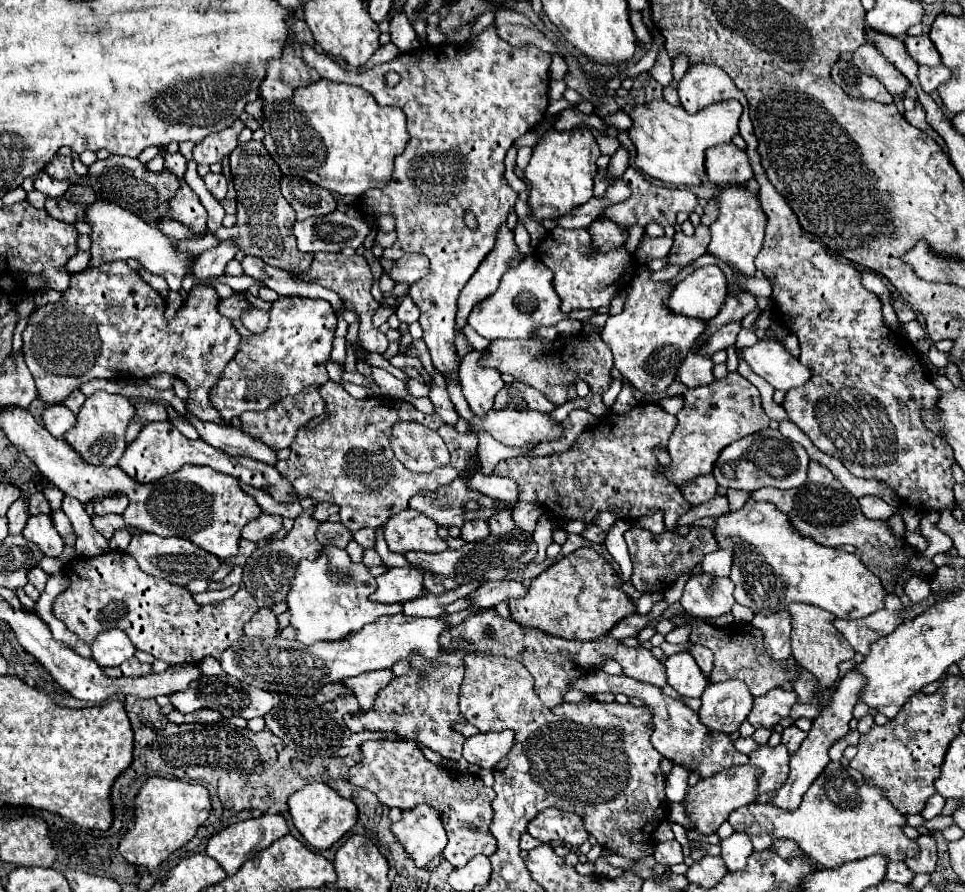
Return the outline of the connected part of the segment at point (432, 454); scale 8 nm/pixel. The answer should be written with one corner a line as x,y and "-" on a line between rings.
396,423
390,435
390,443
396,445
396,441
398,447
392,447
394,455
410,471
426,473
450,463
450,455
442,437
422,423

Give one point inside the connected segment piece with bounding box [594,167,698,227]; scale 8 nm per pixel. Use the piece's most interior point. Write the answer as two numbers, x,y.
647,202

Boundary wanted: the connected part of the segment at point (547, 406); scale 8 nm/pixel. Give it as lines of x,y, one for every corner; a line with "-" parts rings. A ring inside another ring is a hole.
514,381
510,387
502,387
494,399
494,409
516,409
516,411
540,411
540,413
550,413
556,405
548,401
538,389

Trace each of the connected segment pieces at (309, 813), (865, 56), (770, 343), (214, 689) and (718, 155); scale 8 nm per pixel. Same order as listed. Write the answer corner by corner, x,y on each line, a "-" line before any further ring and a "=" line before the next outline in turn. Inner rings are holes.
310,783
304,789
296,791
288,797
290,815
294,821
294,827
302,833
308,845
314,849
328,849
332,847
344,833
348,833
358,817
356,805
350,799
340,797
334,789
330,789
326,783
=
864,43
862,47
858,47
852,53
852,61
866,75
872,75
882,81
892,95
902,95
910,87
908,79
882,55
882,51
874,43
=
760,339
756,345
740,349
740,353
742,353
742,359
752,367
752,371
764,377
774,389
788,391
792,387
800,387
810,379
810,369
804,367
796,357
792,357
778,339
=
202,675
202,679
198,679
198,683
192,683
188,687
188,691
180,691
178,695
170,697
172,705
182,711
182,713
192,713
196,709
214,709
220,711
222,717
242,717
242,719
254,719
254,717
264,717
280,699
274,699
274,695
270,695
264,689
252,687
250,683
244,683
236,677
230,675
218,675
218,677
208,677
=
718,145
706,151
706,175
708,181
720,187
726,185
746,185
754,175
748,163
746,151
740,151
736,145

